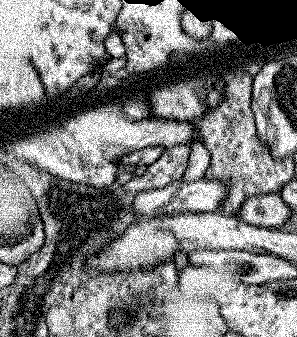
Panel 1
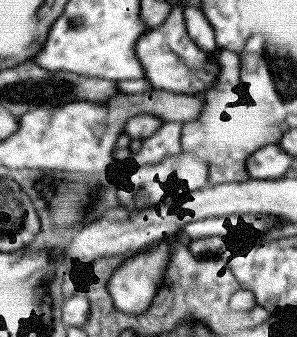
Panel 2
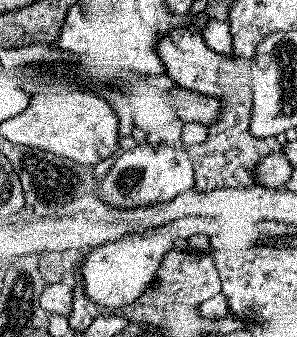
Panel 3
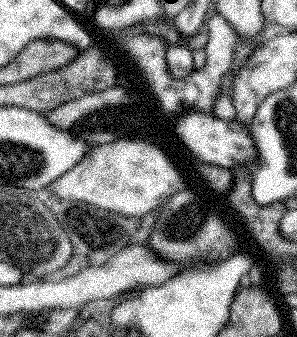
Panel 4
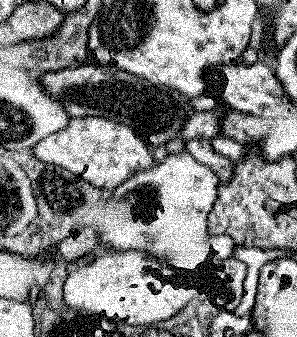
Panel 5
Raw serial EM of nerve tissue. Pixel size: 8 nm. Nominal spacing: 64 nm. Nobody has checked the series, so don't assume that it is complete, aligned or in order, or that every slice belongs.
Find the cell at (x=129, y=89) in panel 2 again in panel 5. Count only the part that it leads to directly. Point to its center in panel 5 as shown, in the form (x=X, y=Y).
(x=204, y=103)

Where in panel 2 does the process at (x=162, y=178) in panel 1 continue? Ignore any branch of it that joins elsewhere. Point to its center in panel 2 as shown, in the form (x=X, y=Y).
(x=155, y=150)

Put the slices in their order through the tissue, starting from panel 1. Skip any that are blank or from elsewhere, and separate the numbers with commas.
1, 2, 3, 4, 5

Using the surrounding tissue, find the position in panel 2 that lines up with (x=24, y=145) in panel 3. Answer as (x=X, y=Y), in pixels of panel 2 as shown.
(x=27, y=167)

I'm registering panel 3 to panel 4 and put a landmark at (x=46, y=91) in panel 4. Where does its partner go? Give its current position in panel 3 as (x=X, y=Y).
(x=12, y=31)

